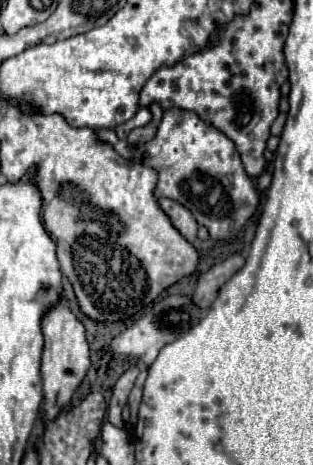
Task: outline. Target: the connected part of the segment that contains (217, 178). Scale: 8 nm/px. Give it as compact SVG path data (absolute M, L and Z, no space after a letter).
M178 108L164 112L156 138L140 148L148 154L144 164L158 172L156 198L166 196L186 206L198 224L208 228L214 242L234 240L244 224L256 214L260 196L242 168L234 142L220 134L220 130L204 124L196 114Z

